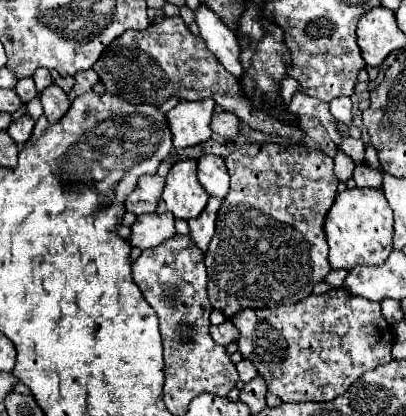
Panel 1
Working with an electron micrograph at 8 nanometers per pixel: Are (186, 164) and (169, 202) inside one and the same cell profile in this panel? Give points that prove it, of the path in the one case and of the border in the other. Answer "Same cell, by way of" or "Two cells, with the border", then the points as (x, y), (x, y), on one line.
Same cell, by way of (169, 196)

